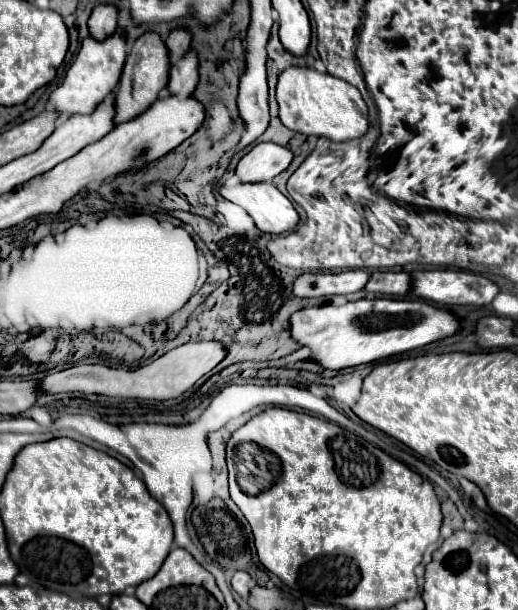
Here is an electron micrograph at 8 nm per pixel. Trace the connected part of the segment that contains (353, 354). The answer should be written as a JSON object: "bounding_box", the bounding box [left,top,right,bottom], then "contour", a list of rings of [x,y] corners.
{"bounding_box":[290,298,460,370],"contour":[[[360,298],[342,306],[302,308],[290,316],[292,338],[310,348],[312,358],[328,370],[344,370],[358,364],[384,360],[414,348],[422,348],[440,338],[452,336],[460,328],[450,310],[436,308],[424,300],[400,298]]]}

